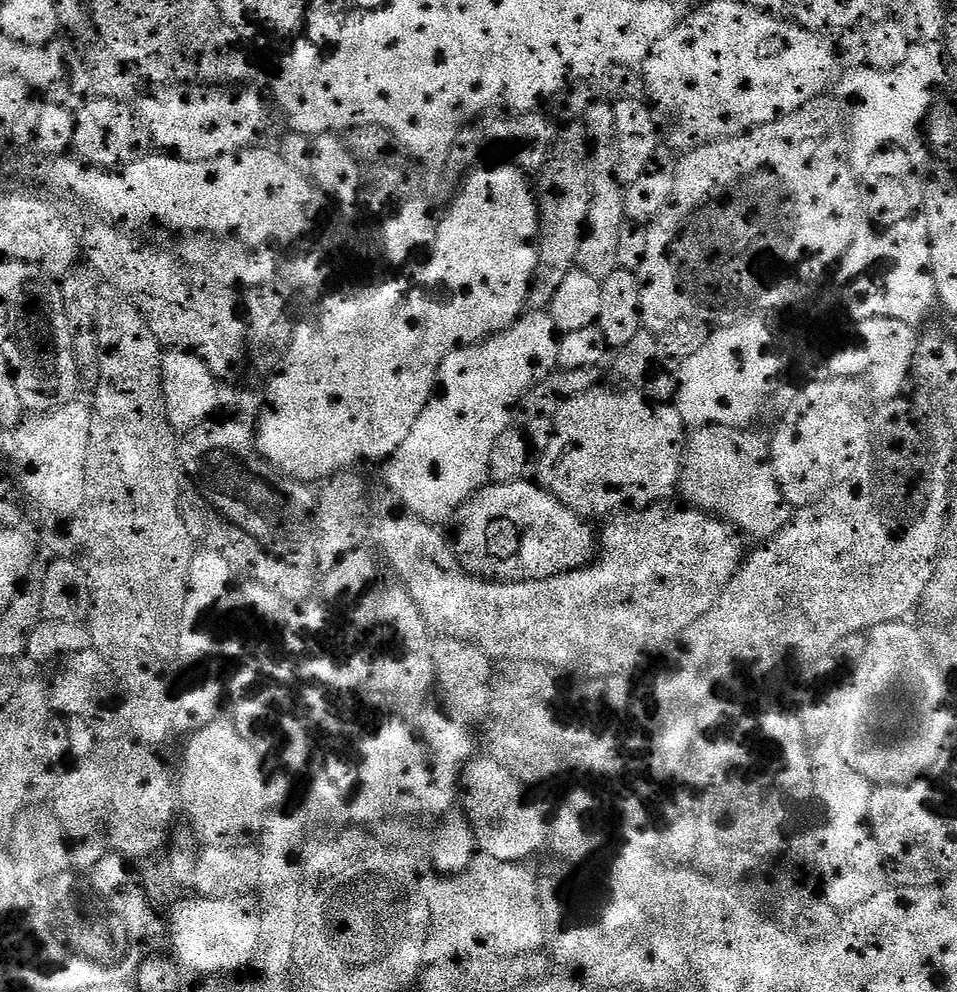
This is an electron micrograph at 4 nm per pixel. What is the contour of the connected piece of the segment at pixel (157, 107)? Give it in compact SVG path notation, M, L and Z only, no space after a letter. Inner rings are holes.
M166 84L156 86L151 89L149 96L141 95L138 100L138 115L150 137L151 143L157 144L157 149L163 150L165 153L180 156L183 160L209 160L210 158L218 158L227 152L240 152L243 148L251 148L257 143L256 140L268 128L268 104L252 89L252 86L213 86L210 84Z

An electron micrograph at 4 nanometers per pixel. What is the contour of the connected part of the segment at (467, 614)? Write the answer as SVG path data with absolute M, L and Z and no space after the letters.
M661 502L652 504L648 508L639 510L625 510L619 514L613 515L607 521L608 524L604 529L598 532L598 551L592 561L584 568L578 570L570 570L563 572L557 576L550 578L542 578L541 580L514 580L511 582L489 582L479 576L472 575L460 565L456 557L456 551L453 550L449 537L444 536L439 527L430 525L424 520L417 520L411 514L403 514L404 516L384 516L375 521L374 524L374 544L380 547L379 555L388 559L390 567L396 571L395 579L403 584L404 589L410 594L410 598L414 598L414 603L418 605L418 610L422 614L422 618L428 623L429 629L433 633L440 636L449 636L450 638L458 638L462 642L470 642L470 646L478 646L478 650L482 650L493 661L501 660L525 660L526 662L542 662L546 666L555 668L561 674L573 672L576 676L584 676L583 678L595 678L597 676L609 676L610 674L631 673L632 667L647 654L651 648L656 648L659 644L664 644L667 640L675 641L680 633L686 630L686 626L691 626L693 622L698 622L698 618L702 618L702 614L706 614L706 610L710 610L710 606L714 606L714 602L718 602L718 598L722 594L722 590L731 580L736 577L736 571L746 559L746 543L745 537L733 525L725 522L723 519L717 518L707 512L701 512L700 509L691 506L683 506L679 508L673 502Z

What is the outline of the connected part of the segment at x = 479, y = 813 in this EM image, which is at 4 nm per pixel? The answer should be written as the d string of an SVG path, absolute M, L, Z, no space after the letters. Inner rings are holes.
M473 758L464 765L459 787L462 789L462 810L476 835L481 853L500 860L513 860L539 853L548 843L548 821L545 813L528 804L525 789L497 760Z

